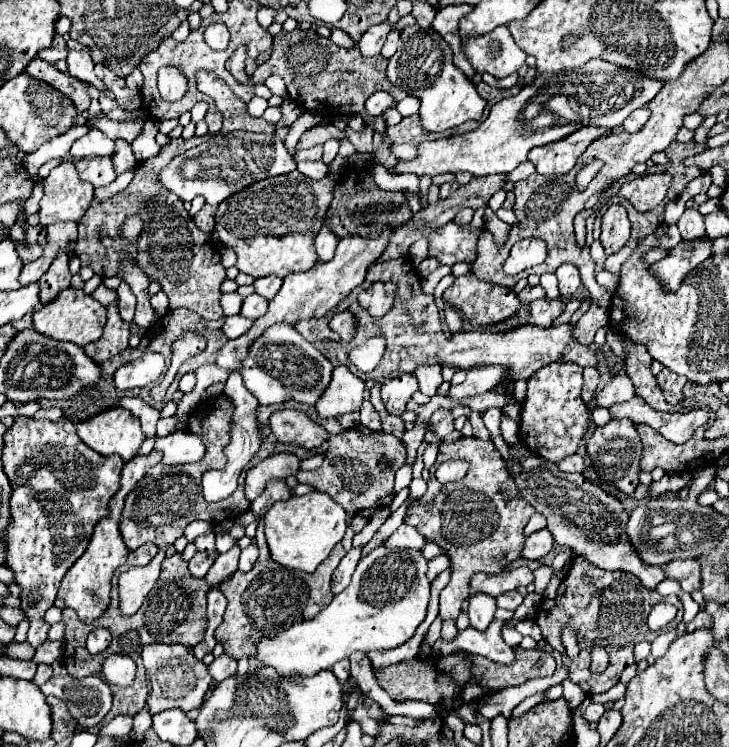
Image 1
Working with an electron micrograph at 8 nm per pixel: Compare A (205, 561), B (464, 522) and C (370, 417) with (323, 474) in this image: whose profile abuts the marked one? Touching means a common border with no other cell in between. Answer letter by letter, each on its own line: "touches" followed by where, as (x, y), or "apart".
A: apart
B: apart
C: touches (369, 429)

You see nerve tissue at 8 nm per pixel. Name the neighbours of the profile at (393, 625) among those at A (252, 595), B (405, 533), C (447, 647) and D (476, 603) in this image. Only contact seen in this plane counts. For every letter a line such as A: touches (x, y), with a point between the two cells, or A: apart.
A: touches (290, 626)
B: touches (401, 547)
C: apart
D: apart

